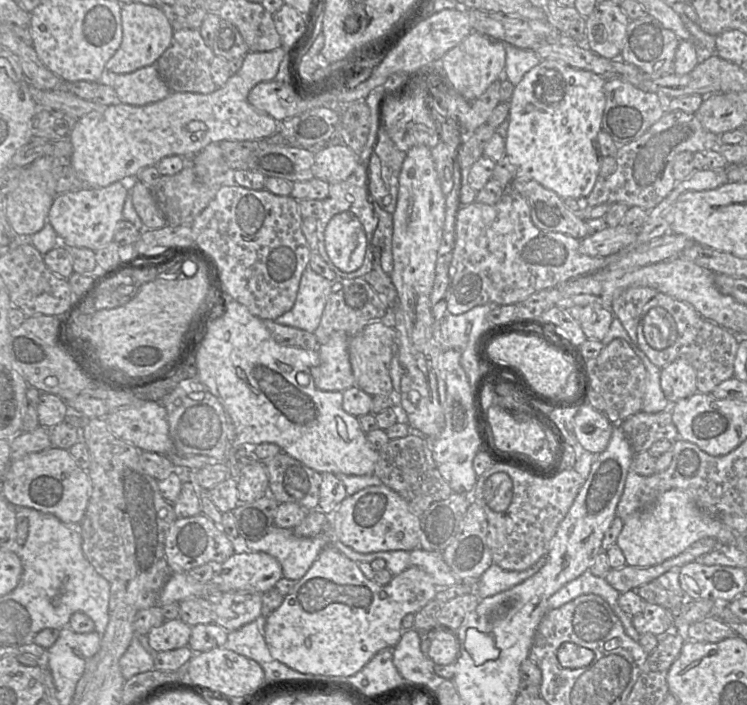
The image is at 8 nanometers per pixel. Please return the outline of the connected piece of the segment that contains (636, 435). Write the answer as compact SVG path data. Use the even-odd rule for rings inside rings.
M669 409L658 413L640 411L614 425L620 426L634 454L648 451L656 441L666 439L674 442L679 438L678 430L672 421L672 414Z

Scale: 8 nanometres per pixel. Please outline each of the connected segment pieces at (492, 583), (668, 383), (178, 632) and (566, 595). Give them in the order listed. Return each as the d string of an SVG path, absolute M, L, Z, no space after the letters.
M547 554L523 571L507 571L493 563L476 581L475 593L481 600L506 591L533 576L546 562Z
M676 359L661 368L660 384L670 404L698 392L695 369L685 359Z
M180 618L166 620L162 625L152 628L147 634L149 645L157 652L188 646L190 636L191 626Z
M590 570L585 571L578 578L568 582L548 599L549 609L556 609L575 598L594 594L602 597L610 605L613 612L620 619L625 633L634 641L639 642L640 634L632 623L632 617L624 612L618 603L620 592L614 589L604 578L597 577Z

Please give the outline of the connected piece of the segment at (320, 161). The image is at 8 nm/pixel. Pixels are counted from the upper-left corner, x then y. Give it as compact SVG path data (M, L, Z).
M328 144L314 155L314 178L329 184L346 180L360 163L360 156L344 144Z

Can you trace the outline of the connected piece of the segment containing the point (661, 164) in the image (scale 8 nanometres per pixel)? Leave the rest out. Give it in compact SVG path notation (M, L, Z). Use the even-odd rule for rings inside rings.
M682 110L665 112L642 136L625 145L619 145L616 153L616 170L608 177L600 177L587 197L590 207L613 203L638 206L649 212L672 191L677 183L673 177L676 155L684 151L707 152L717 149L719 136L706 130L693 113Z

